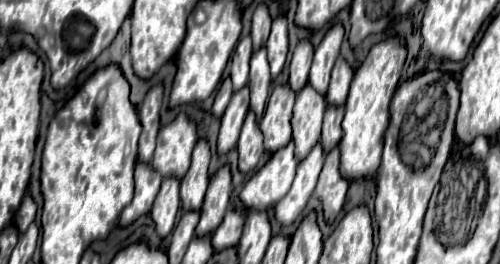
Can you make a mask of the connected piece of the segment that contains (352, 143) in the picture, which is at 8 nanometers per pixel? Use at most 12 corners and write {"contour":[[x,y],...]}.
{"contour":[[404,42],[374,44],[354,72],[342,120],[344,178],[380,166]]}

